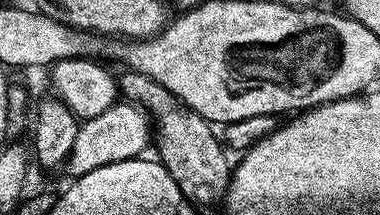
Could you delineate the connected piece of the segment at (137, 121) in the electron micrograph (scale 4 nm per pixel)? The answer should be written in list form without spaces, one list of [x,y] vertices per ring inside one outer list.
[[[117,101],[101,117],[93,117],[80,122],[77,141],[73,141],[73,149],[65,164],[68,176],[78,177],[97,169],[101,165],[109,165],[126,159],[137,159],[153,139],[153,123],[148,112],[134,103]]]

